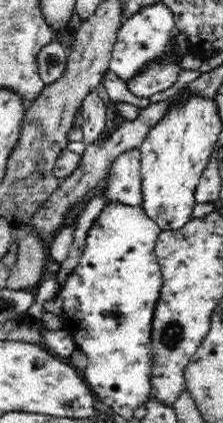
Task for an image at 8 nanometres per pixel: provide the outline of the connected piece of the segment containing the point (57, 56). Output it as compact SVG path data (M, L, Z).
M57 41L42 46L37 55L37 66L45 84L54 83L63 76L68 56L69 48L62 47Z

